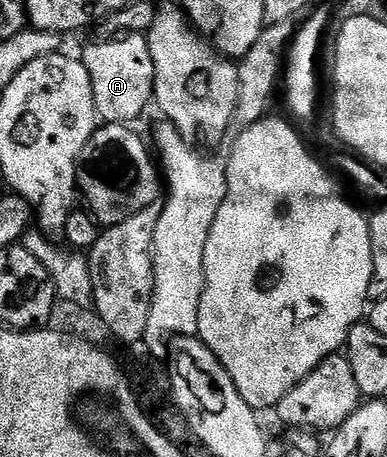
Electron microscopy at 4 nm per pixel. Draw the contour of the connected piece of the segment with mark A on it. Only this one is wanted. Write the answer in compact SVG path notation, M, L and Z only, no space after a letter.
M126 35L119 39L95 41L82 54L86 73L90 73L90 85L94 85L96 114L104 123L135 124L135 119L153 102L154 61L150 58L150 47L144 35Z

